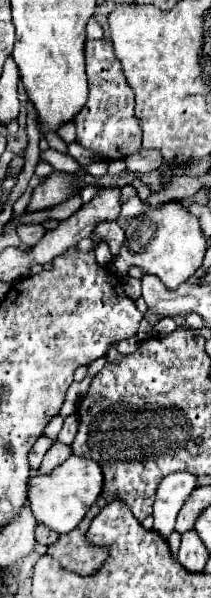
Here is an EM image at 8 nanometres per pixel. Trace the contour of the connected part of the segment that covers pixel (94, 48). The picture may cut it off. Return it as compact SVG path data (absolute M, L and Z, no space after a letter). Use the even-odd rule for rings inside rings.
M88 40L86 42L86 72L90 98L82 112L74 118L78 138L76 142L84 148L94 150L104 160L122 160L130 152L142 148L142 130L134 116L134 92L126 82L120 60L114 54L110 40Z

